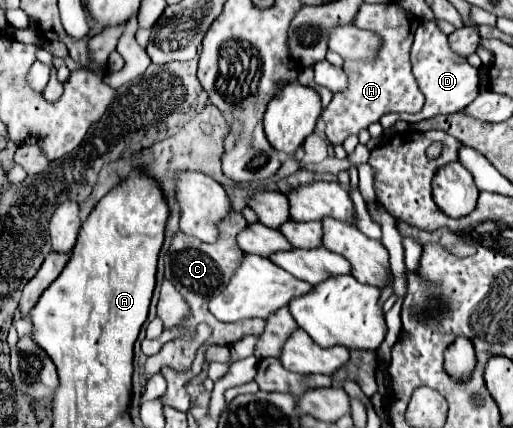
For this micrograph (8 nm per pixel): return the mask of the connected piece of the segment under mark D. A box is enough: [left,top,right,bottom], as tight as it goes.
[379,22,479,128]

